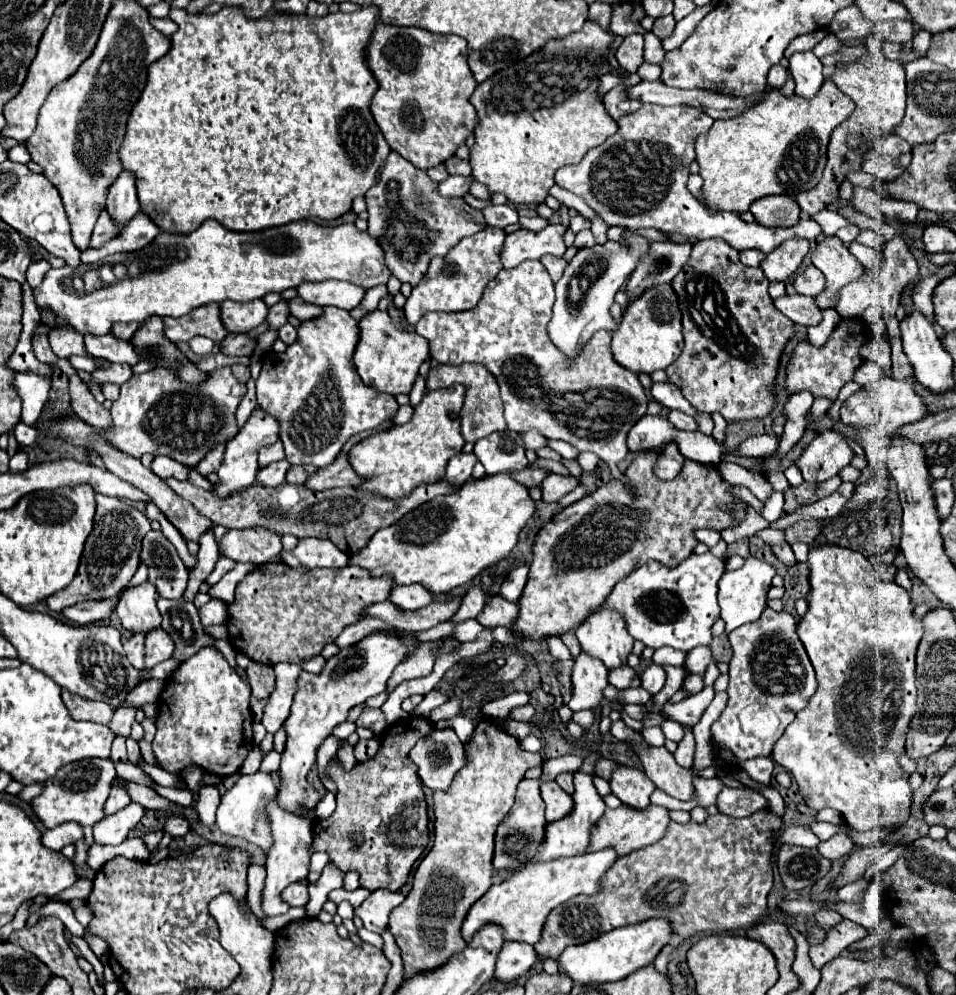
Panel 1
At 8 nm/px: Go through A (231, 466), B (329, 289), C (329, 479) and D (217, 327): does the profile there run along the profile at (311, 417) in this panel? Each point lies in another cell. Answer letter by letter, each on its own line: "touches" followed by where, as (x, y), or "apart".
A: touches (274, 414)
B: touches (337, 307)
C: touches (331, 463)
D: apart

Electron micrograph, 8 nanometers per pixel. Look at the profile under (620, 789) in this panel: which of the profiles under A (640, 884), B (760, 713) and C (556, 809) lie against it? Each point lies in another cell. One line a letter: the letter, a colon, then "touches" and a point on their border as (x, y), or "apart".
A: apart
B: apart
C: apart

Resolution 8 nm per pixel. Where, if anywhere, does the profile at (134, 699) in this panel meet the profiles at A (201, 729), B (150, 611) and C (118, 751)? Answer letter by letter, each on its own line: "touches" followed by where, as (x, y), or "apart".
A: touches (160, 690)
B: apart
C: apart

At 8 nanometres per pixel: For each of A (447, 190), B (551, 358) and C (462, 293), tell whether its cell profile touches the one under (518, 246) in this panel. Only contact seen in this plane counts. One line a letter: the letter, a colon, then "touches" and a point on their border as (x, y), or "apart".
A: apart
B: touches (521, 263)
C: touches (501, 251)

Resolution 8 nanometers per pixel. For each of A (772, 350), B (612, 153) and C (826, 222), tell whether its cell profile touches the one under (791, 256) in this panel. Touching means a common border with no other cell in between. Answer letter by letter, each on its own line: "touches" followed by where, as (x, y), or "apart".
A: touches (764, 274)
B: touches (789, 239)
C: apart

